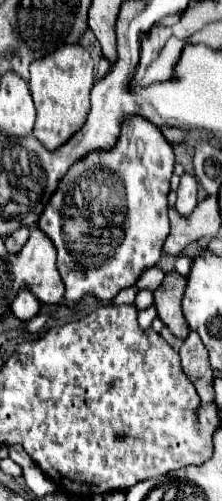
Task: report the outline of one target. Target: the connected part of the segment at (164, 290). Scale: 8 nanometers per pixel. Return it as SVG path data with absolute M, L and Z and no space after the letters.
M170 271L166 273L162 285L154 291L154 305L158 309L158 315L168 325L170 333L176 335L178 339L186 339L190 333L182 313L184 285L186 285L186 279L180 273Z

